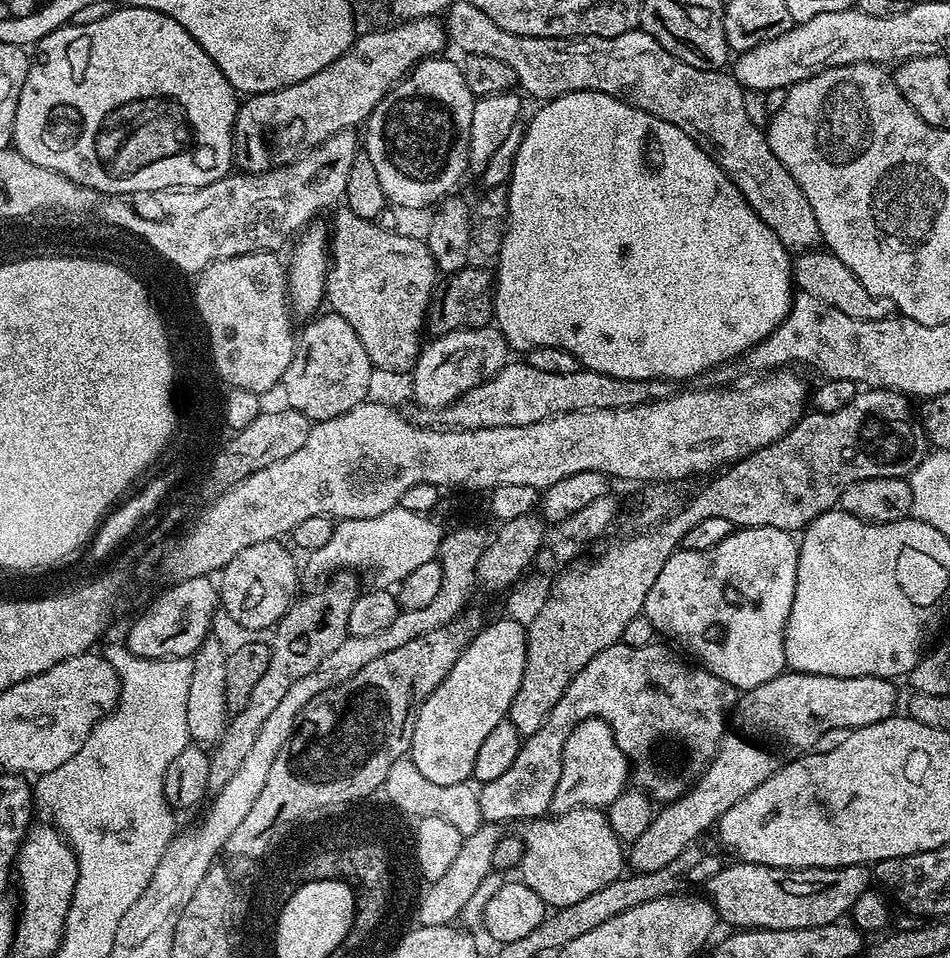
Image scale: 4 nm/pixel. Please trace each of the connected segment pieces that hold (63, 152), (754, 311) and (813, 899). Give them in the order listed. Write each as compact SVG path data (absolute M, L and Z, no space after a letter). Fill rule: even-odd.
M117 7L116 12L100 22L89 24L73 24L71 22L62 28L55 28L46 34L35 45L34 59L29 63L26 82L22 82L22 90L16 99L16 113L12 123L12 144L17 152L22 154L34 166L42 166L51 172L70 178L75 184L90 188L93 192L134 192L162 191L164 189L191 189L206 187L210 183L228 175L234 168L234 153L232 151L232 127L236 124L236 109L238 93L230 81L218 70L218 66L190 38L174 18L149 8Z
M567 92L565 96L557 96L554 100L541 103L539 107L540 109L533 114L532 121L527 121L522 146L518 146L518 154L514 158L512 177L508 179L506 185L508 189L508 233L504 235L504 241L500 247L498 257L500 265L497 266L496 272L494 271L494 324L499 328L509 345L516 347L517 344L521 350L527 350L537 344L558 346L570 350L580 359L581 365L587 362L588 356L584 356L584 352L580 352L580 348L588 348L588 352L592 352L592 365L587 369L589 372L606 374L623 380L675 382L675 380L688 380L691 376L700 376L703 372L709 371L708 373L711 373L713 370L727 365L729 363L727 360L732 360L735 356L743 357L753 346L761 344L786 319L788 311L792 309L794 299L793 257L790 255L789 249L784 248L782 242L778 242L778 234L774 234L774 230L770 230L770 226L766 226L766 222L762 222L762 218L758 218L758 214L754 214L754 210L748 205L746 198L742 198L738 186L734 186L731 178L697 146L694 138L682 134L682 130L678 130L678 126L674 126L662 118L654 118L618 98L607 96L601 92Z
M743 862L725 863L706 882L707 899L716 908L716 915L736 930L746 928L765 928L766 930L794 930L810 926L826 926L843 921L851 913L858 898L869 891L874 876L869 865L851 864L837 868L775 868L761 864L746 864Z

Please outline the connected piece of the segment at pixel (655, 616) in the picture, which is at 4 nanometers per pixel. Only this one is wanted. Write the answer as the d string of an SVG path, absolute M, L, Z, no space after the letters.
M741 528L733 531L731 536L727 536L718 546L710 550L677 550L662 566L662 574L654 578L652 592L646 594L646 602L642 615L650 618L650 622L656 627L657 633L661 637L669 636L672 640L677 640L686 651L689 657L698 661L699 667L705 668L707 672L713 672L718 678L730 682L737 690L747 690L754 686L762 686L762 682L770 682L770 678L780 675L785 671L784 662L784 631L788 625L788 615L794 602L794 590L796 589L796 575L798 574L798 558L800 550L798 540L793 533L777 528Z

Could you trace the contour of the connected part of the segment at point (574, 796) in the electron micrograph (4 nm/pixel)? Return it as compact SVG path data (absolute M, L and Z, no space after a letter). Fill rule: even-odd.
M599 715L584 719L571 731L563 747L562 774L559 775L549 811L553 815L569 813L582 808L607 809L618 794L630 784L630 761L618 746L611 726Z

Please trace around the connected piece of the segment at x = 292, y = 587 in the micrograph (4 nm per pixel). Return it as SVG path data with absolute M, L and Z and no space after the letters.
M271 540L258 542L258 546L246 546L246 550L219 573L219 607L238 627L249 628L252 632L259 628L271 629L297 599L296 560L282 545L280 540Z

